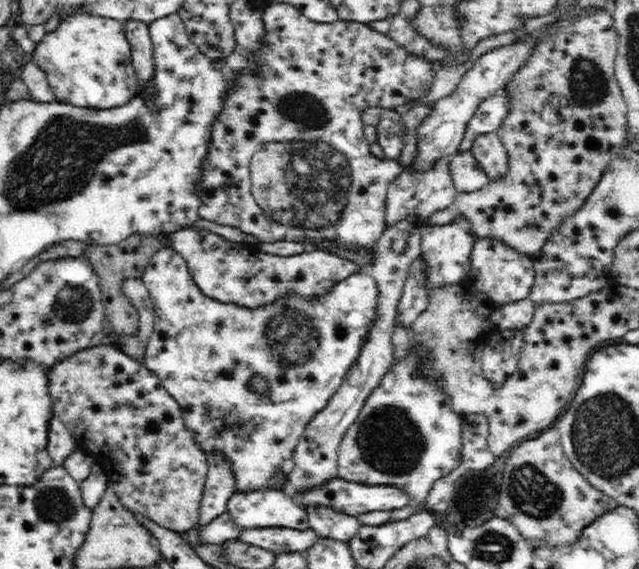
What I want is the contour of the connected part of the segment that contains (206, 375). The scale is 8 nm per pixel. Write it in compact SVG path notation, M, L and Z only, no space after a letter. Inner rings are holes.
M168 245L157 250L141 279L149 290L156 315L154 332L146 345L144 363L160 378L163 387L180 404L184 421L196 434L200 448L206 453L213 449L227 453L236 472L236 490L271 488L276 469L280 469L282 463L290 461L306 425L316 413L326 407L328 399L341 387L348 368L358 357L364 335L370 333L368 329L374 323L378 301L378 289L374 279L366 273L360 273L350 276L347 281L336 283L330 287L328 293L317 298L303 297L298 293L284 293L276 301L248 308L217 301L205 295L195 283L185 259ZM283 307L296 307L314 317L316 327L320 331L320 347L314 359L304 367L282 369L276 373L274 369L278 367L274 367L274 363L270 361L262 331L266 321ZM254 373L268 379L272 389L270 396L260 397L246 390L249 377Z

